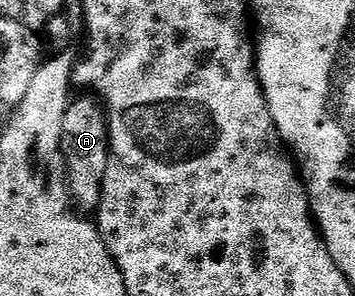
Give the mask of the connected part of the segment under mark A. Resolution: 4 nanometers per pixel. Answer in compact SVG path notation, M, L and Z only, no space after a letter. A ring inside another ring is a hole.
M79 94L72 99L65 110L65 122L61 122L61 154L67 167L67 185L72 201L84 213L94 213L101 202L105 174L112 157L111 126L102 100L91 94Z

